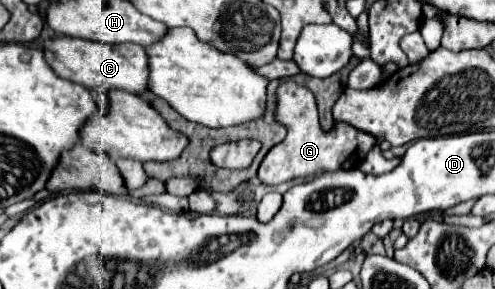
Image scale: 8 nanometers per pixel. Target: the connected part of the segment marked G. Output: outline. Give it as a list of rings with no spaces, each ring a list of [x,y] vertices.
[[[283,81],[277,87],[277,109],[275,111],[275,119],[287,128],[287,135],[281,143],[271,147],[271,151],[261,161],[259,179],[265,185],[279,185],[279,183],[287,183],[299,177],[323,173],[323,171],[347,169],[351,155],[353,155],[353,167],[355,167],[363,159],[363,149],[359,149],[359,143],[367,141],[367,149],[375,145],[373,135],[361,133],[353,129],[351,125],[335,125],[329,133],[321,131],[313,93],[293,81]]]

